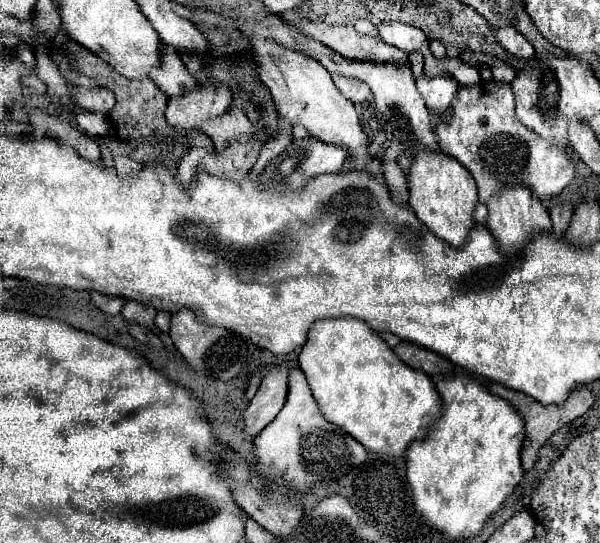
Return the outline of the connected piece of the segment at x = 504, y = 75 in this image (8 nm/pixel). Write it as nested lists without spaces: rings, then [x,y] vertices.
[[[490,58],[490,62],[486,62],[488,66],[490,66],[490,70],[492,70],[492,76],[494,76],[494,80],[498,80],[498,82],[506,82],[506,84],[510,84],[514,78],[516,78],[516,72],[508,66],[508,64],[504,64],[502,60],[492,60]]]

